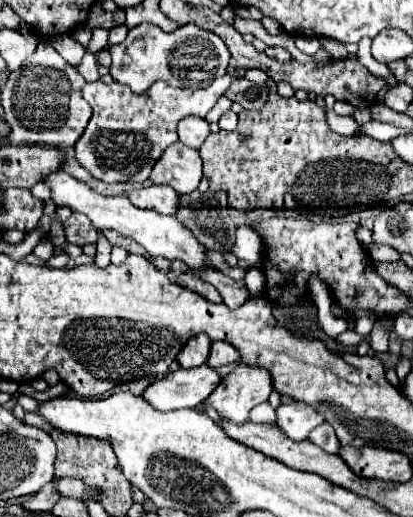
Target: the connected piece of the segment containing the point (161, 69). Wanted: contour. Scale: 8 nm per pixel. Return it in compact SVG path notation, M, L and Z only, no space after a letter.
M140 23L128 31L128 37L120 45L110 47L110 53L110 75L114 81L128 85L134 93L144 93L154 81L166 81L174 87L180 87L182 83L198 85L214 81L216 77L226 75L230 61L226 43L216 33L210 33L194 23L182 25L174 33L166 33L150 23Z

